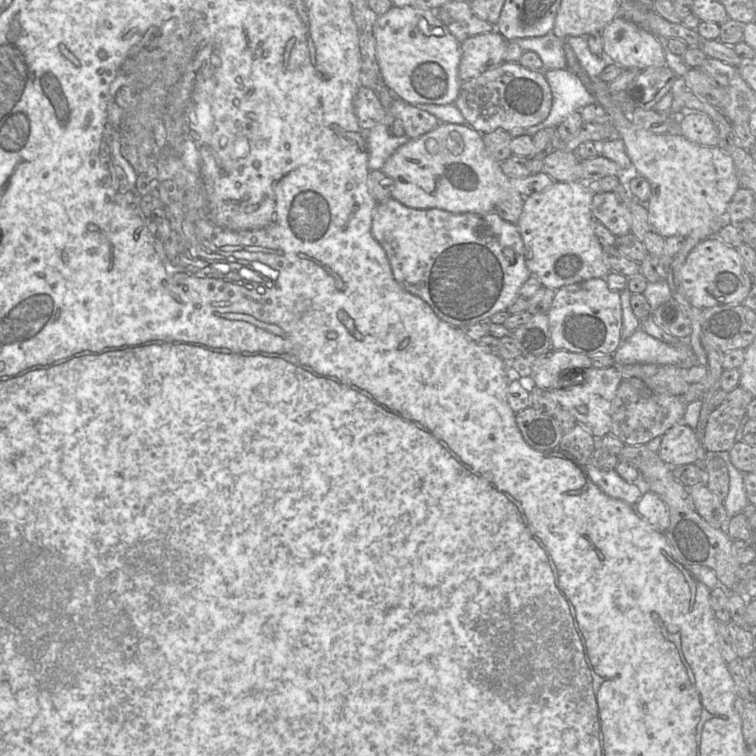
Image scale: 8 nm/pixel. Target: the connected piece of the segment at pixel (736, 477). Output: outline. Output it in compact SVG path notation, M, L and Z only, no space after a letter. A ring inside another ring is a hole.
M706 452L707 458L720 457L724 460L729 473L729 492L723 501L724 508L729 517L742 511L749 504L744 486L744 473L733 466L729 452Z

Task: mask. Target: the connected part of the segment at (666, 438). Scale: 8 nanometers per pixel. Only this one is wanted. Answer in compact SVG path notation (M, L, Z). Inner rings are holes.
M678 423L662 436L658 455L669 466L693 464L698 459L698 445L695 430Z

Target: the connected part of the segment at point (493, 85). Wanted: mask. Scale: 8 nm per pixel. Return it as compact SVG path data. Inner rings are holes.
M503 62L481 75L463 81L454 103L468 126L480 134L497 129L529 128L544 121L552 108L552 92L544 71L532 71L518 62Z

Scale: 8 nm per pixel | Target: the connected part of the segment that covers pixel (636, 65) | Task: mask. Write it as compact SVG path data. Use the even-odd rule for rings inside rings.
M617 16L601 31L605 57L623 69L646 69L666 65L657 38L633 22Z

